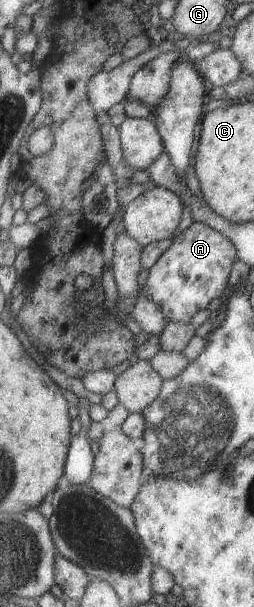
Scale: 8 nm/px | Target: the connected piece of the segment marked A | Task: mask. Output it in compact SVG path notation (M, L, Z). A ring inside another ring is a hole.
M192 222L173 238L170 248L152 265L139 295L154 302L168 322L190 323L196 312L224 294L237 260L237 250L224 234L206 223Z

